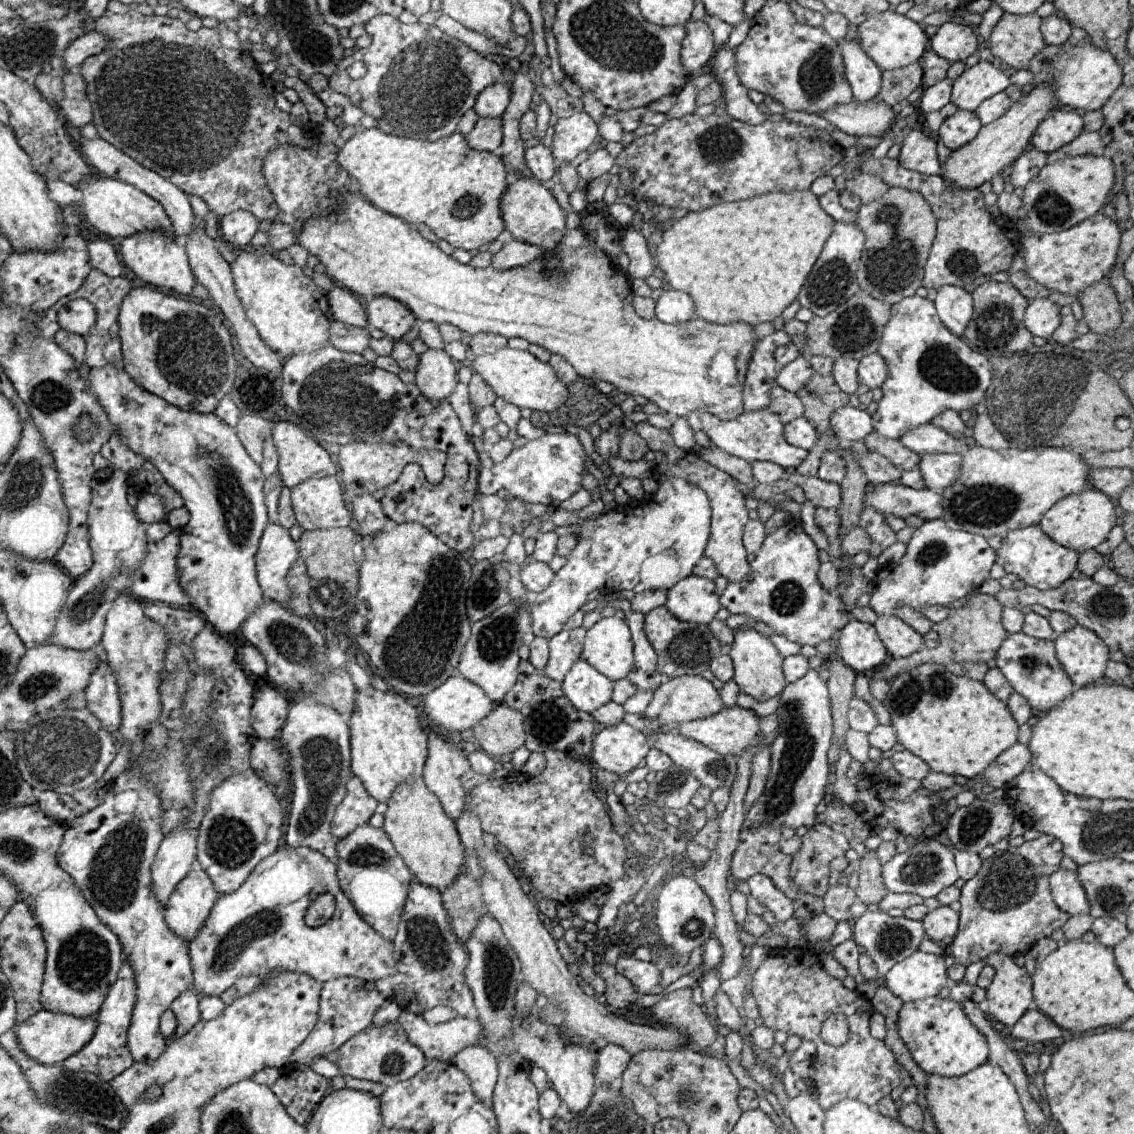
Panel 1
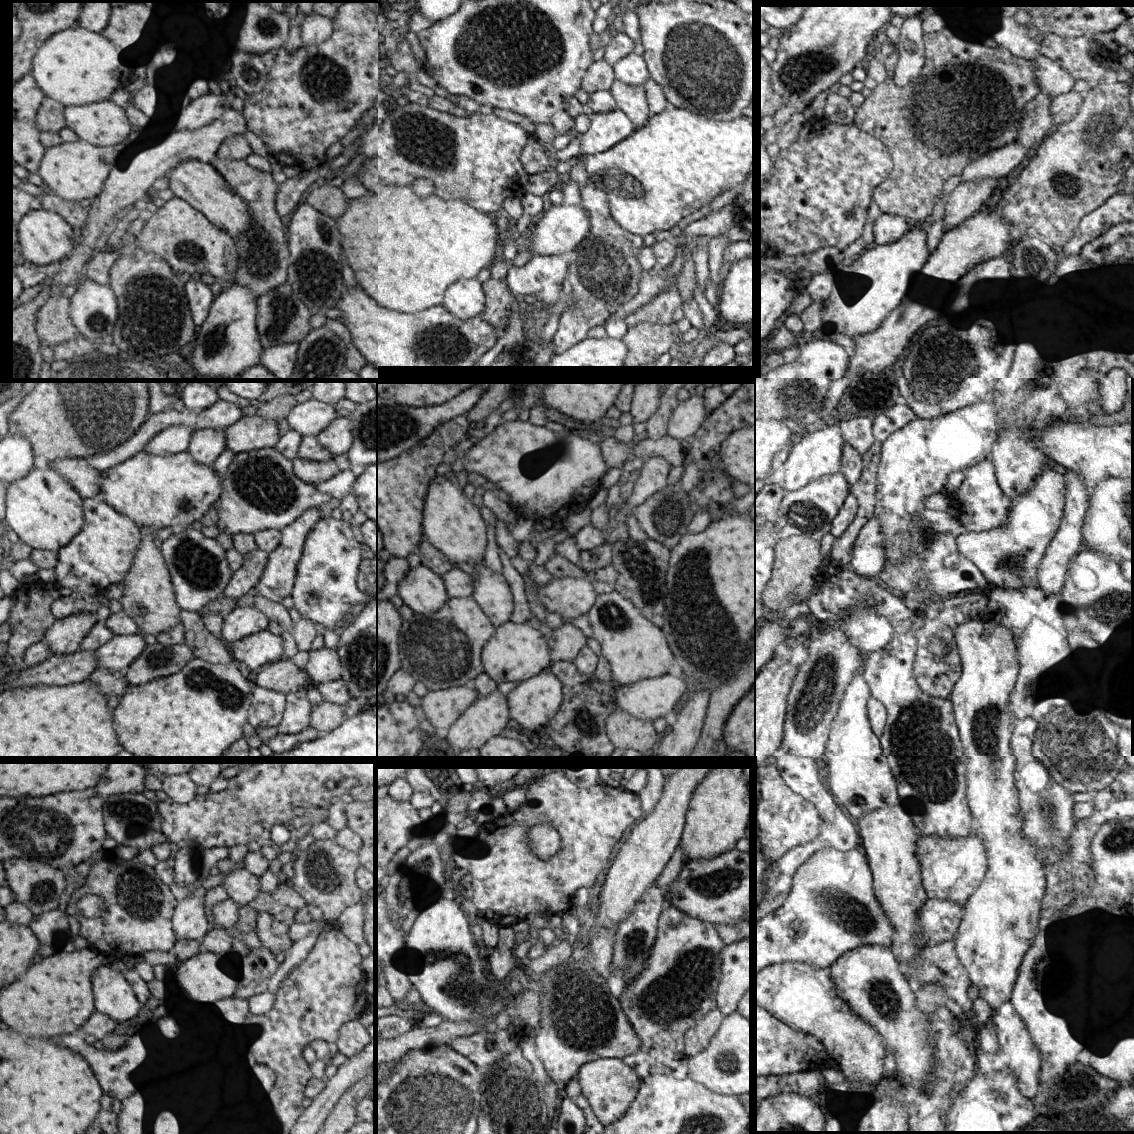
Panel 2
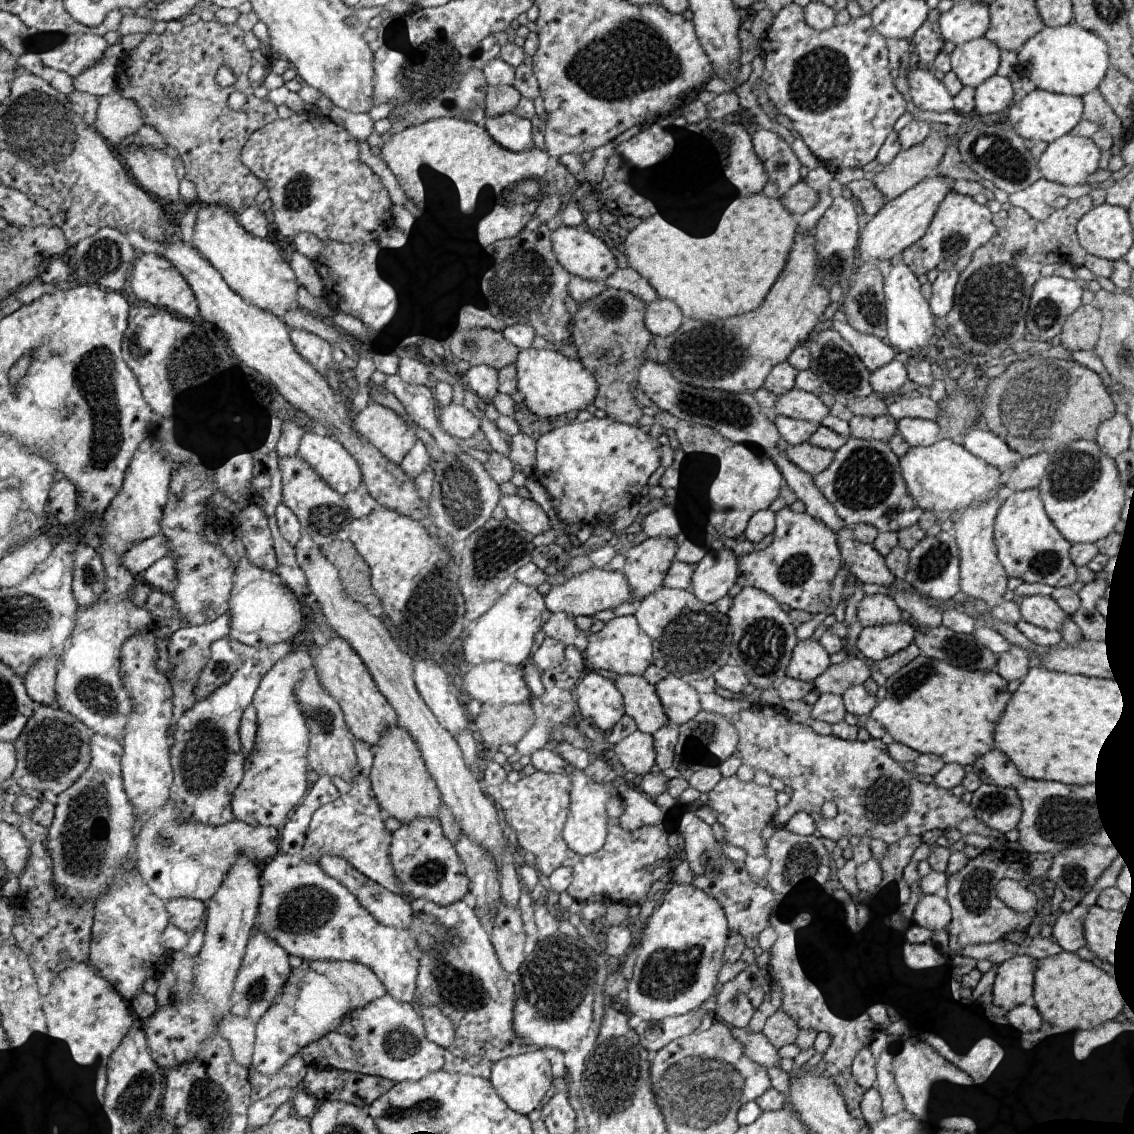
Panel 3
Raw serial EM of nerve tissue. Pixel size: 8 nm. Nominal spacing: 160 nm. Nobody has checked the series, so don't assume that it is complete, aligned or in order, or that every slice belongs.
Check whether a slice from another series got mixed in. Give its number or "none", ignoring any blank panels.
none

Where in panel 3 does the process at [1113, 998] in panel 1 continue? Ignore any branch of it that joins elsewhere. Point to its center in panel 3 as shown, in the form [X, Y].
[1073, 994]

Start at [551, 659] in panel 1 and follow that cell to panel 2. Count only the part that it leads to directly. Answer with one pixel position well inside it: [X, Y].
[563, 643]

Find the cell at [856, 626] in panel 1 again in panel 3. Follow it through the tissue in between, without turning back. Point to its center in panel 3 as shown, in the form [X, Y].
[876, 643]

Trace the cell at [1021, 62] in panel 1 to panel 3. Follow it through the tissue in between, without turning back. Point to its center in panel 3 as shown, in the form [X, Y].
[1015, 18]

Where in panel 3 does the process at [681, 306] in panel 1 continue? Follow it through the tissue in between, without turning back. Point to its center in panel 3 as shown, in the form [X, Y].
[662, 317]

